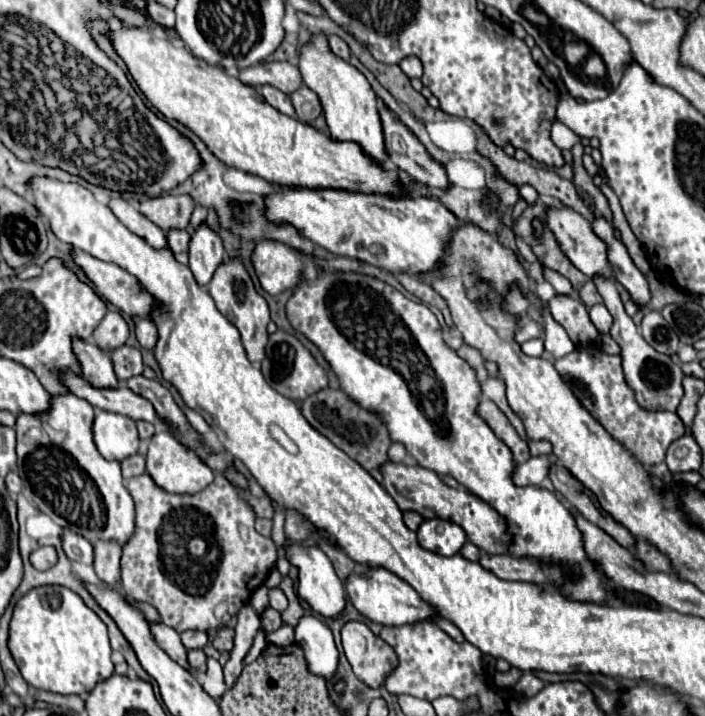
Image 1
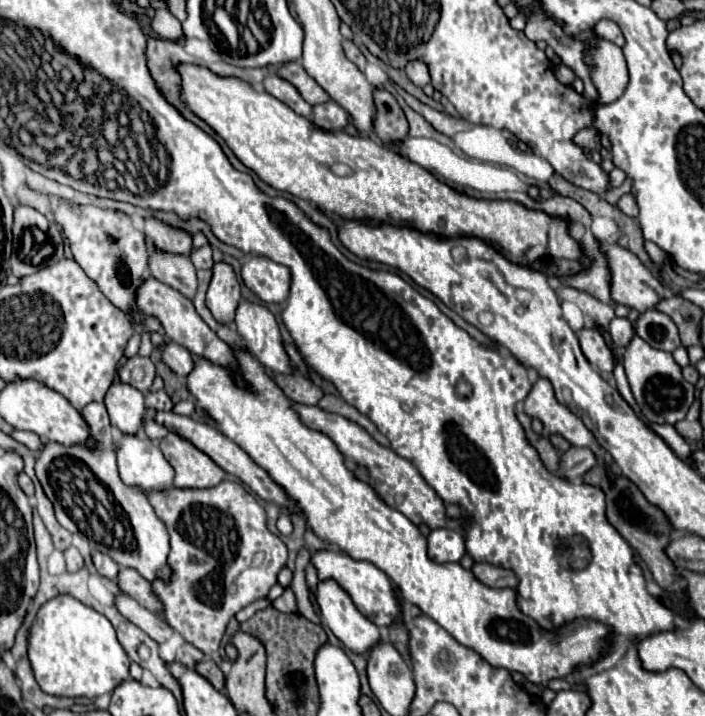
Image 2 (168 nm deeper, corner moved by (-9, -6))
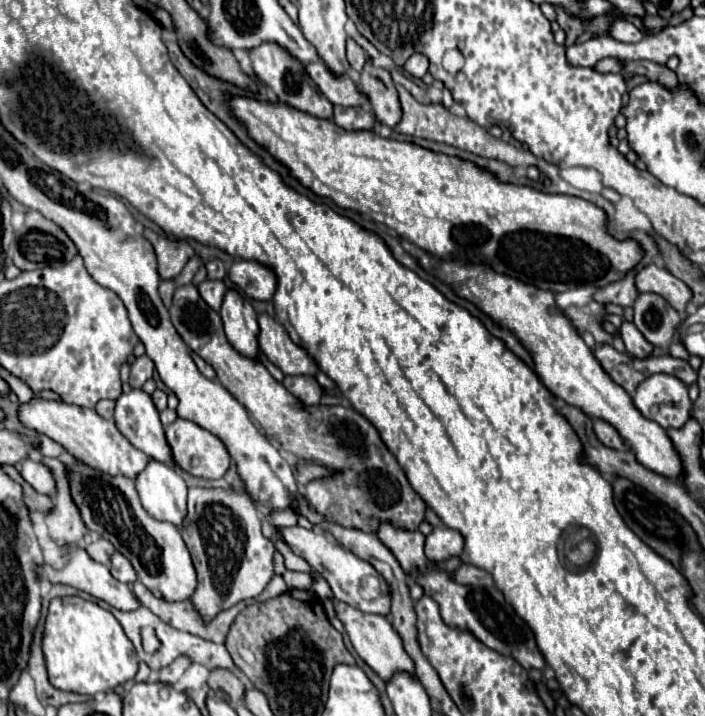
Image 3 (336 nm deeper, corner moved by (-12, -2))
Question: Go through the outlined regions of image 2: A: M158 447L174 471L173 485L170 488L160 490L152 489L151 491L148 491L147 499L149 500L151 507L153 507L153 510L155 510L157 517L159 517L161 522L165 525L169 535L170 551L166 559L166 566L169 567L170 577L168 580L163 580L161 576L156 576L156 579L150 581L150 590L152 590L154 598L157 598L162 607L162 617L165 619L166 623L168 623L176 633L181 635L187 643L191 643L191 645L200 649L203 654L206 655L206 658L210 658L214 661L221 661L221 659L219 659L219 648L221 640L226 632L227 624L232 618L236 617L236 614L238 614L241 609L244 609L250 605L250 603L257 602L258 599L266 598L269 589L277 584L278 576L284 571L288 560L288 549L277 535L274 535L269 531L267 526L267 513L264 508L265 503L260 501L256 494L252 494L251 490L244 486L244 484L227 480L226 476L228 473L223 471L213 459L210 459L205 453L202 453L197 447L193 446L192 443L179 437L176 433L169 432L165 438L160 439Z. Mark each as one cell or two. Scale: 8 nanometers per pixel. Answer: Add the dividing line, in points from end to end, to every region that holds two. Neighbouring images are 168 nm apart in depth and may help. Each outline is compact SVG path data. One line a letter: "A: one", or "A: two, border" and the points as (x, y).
A: two, border (226, 479), (209, 488), (172, 487)

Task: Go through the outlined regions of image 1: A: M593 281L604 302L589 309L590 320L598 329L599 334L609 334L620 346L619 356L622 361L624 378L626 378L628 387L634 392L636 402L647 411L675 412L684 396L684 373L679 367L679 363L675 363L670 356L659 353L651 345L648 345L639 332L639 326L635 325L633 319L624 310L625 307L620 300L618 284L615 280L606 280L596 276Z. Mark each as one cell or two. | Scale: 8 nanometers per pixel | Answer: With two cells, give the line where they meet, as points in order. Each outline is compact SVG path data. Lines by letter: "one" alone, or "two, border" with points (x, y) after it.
A: two, border (602, 304), (607, 308), (612, 317), (612, 323), (608, 330), (609, 333)

